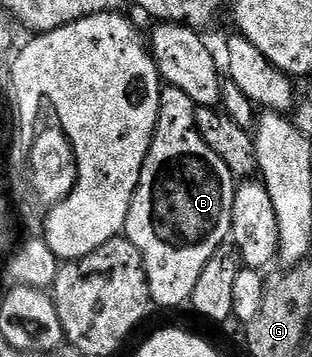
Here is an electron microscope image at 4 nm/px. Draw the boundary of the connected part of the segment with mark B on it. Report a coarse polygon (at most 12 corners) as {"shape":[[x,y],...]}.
{"shape":[[186,90],[158,122],[123,235],[151,303],[191,301],[237,177]]}

